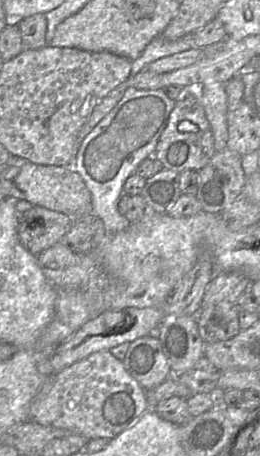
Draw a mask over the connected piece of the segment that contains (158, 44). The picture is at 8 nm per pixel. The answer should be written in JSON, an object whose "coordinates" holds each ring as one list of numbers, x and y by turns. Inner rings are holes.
{"coordinates":[[158,35,147,45,137,59,131,61,131,75,138,74,148,64,160,58,192,48,196,48,193,42,193,35,186,35,177,40,168,40,162,35]]}

